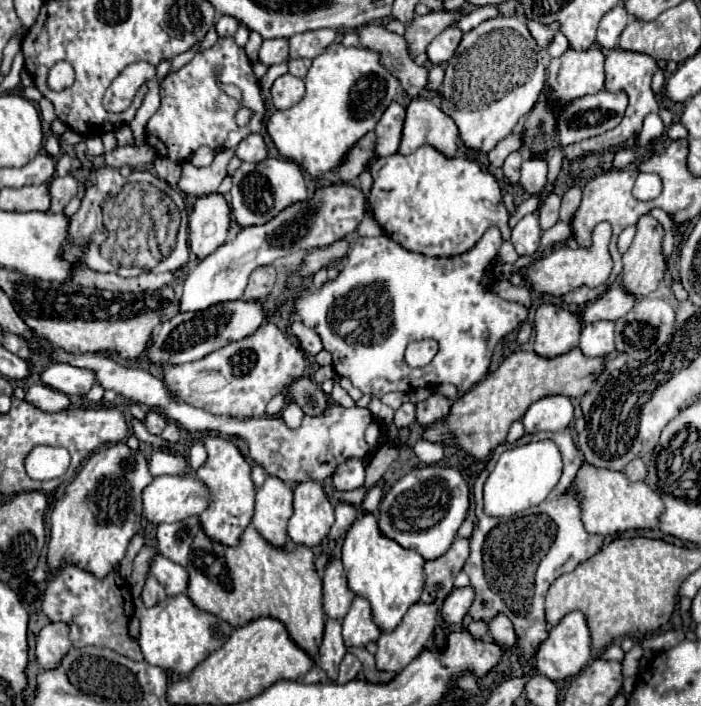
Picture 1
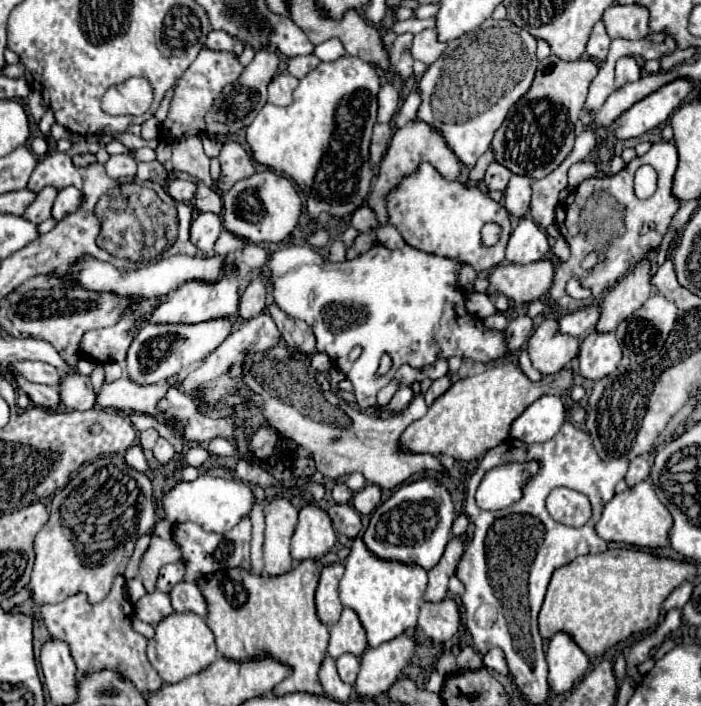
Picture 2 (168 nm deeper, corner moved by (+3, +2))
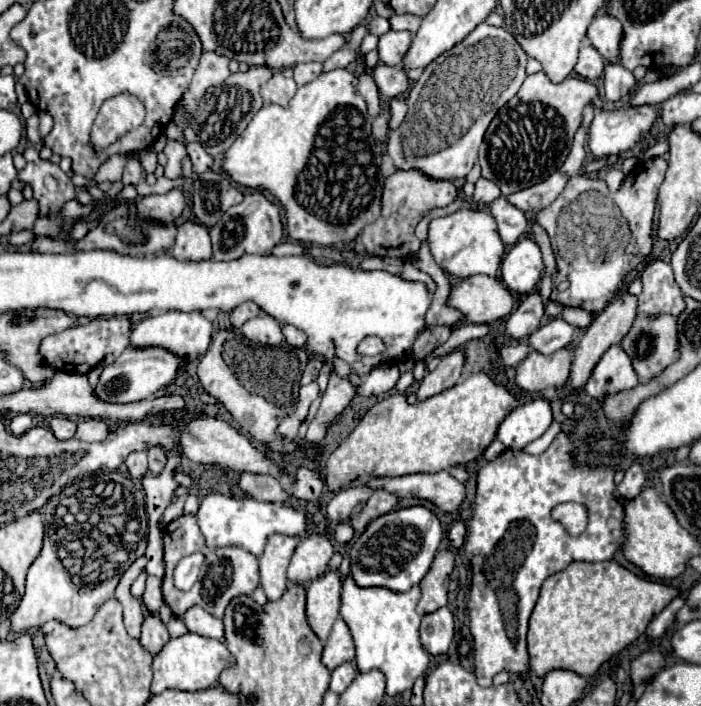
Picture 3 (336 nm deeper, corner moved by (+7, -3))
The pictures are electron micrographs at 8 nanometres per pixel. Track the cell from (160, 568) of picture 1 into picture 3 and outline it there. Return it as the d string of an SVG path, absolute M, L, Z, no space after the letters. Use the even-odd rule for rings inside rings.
M192 605L192 609L188 609L188 613L184 613L182 619L184 619L188 631L194 631L194 633L224 641L222 619L212 617L206 609L200 609L200 605Z

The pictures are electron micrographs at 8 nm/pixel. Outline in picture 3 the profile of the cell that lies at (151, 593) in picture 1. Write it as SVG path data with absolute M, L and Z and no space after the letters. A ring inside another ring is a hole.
M148 611L142 623L142 635L140 635L140 643L152 653L156 655L160 651L160 647L168 641L168 629L164 625L164 621L160 619L158 611Z

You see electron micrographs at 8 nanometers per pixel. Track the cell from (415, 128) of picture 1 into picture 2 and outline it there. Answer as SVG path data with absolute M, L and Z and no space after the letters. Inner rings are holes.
M414 120L406 128L396 130L394 136L392 136L392 142L388 146L388 152L386 152L382 164L380 164L378 180L376 180L376 184L372 188L372 194L368 198L368 208L374 210L376 220L380 224L388 224L388 210L386 210L386 196L388 196L388 192L398 188L402 178L414 174L418 170L420 162L432 164L440 172L440 176L450 180L450 182L460 178L460 162L456 160L454 152L444 144L444 140L440 140L440 134L432 132L432 128L428 128L428 124L416 124L416 120Z

